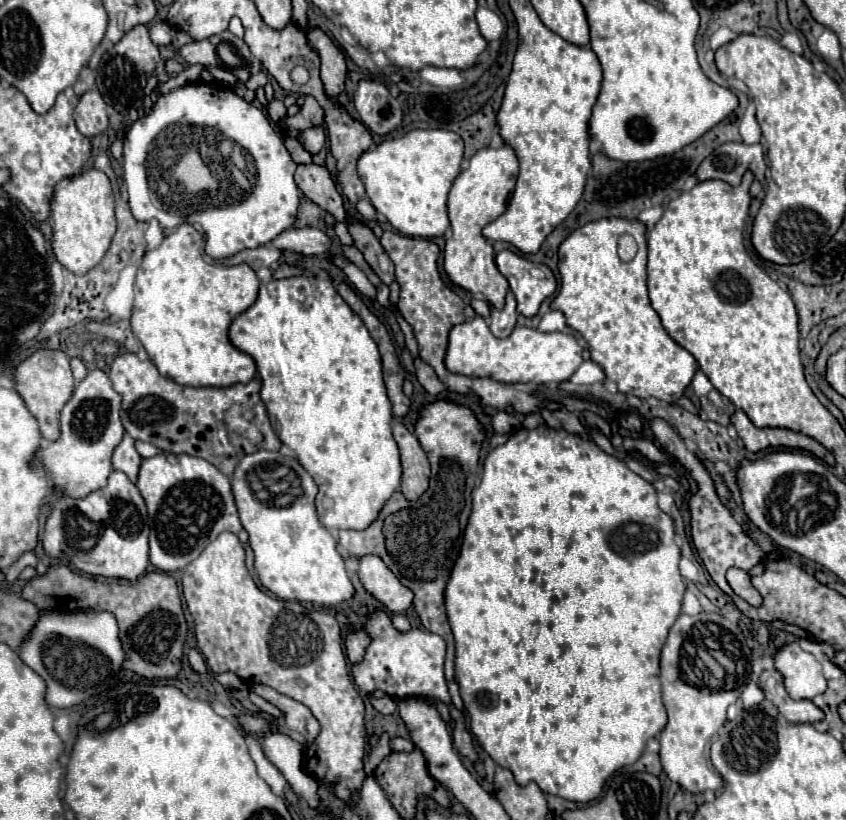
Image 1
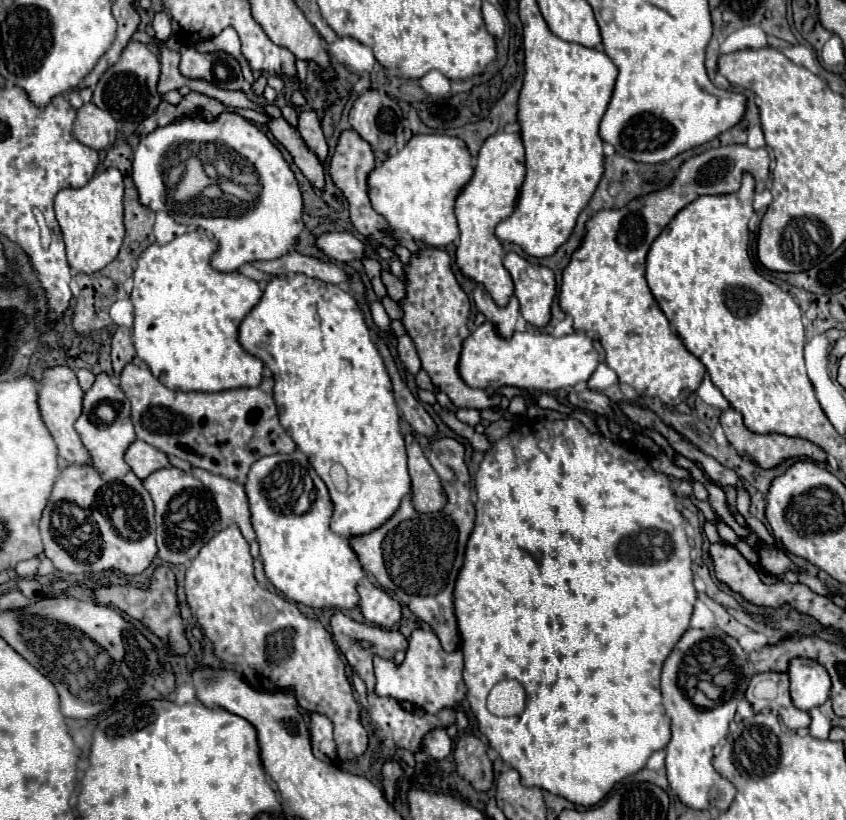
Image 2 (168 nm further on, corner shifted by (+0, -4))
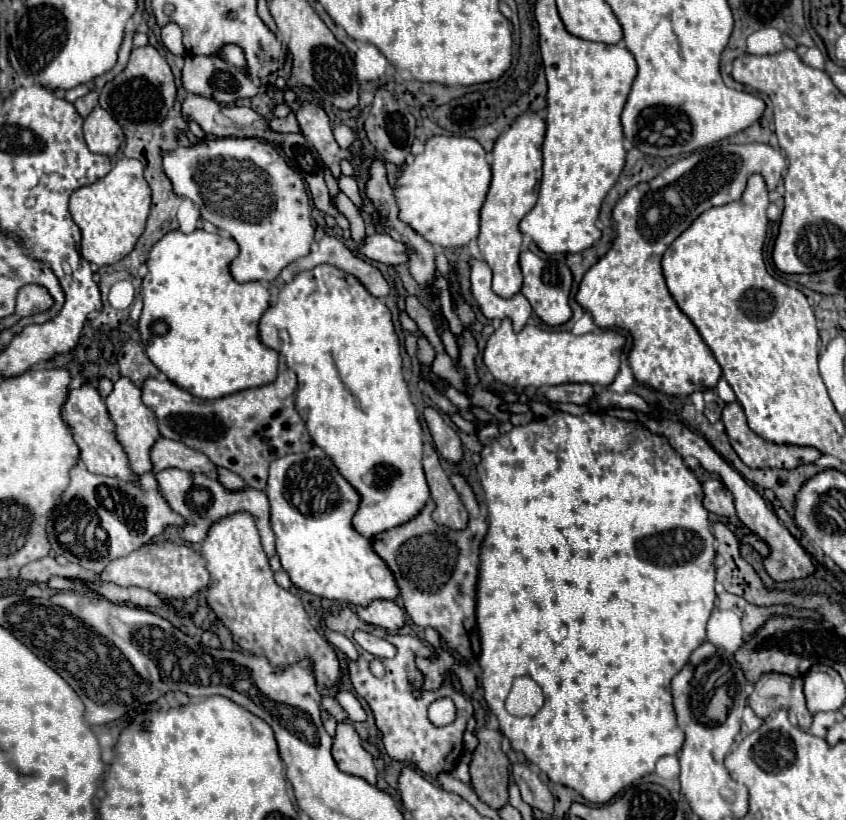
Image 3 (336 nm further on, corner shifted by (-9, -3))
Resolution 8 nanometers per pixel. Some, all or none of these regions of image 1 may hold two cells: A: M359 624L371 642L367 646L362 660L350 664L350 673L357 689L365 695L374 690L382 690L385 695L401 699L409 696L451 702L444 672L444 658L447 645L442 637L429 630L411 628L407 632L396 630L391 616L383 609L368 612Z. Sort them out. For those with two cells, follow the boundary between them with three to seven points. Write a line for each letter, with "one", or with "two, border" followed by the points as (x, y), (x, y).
A: one

